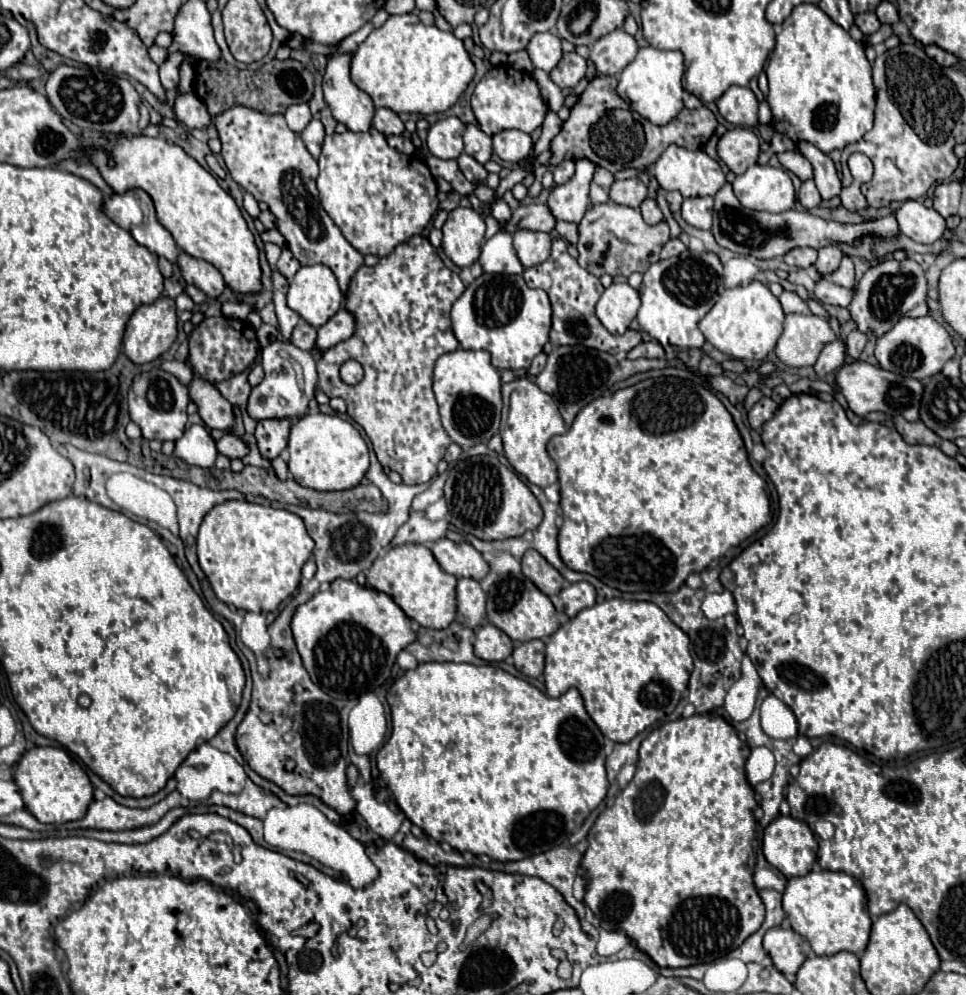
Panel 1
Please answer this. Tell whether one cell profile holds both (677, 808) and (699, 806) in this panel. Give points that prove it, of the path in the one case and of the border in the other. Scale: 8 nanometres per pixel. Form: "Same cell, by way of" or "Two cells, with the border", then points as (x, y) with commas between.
Same cell, by way of (695, 810)

